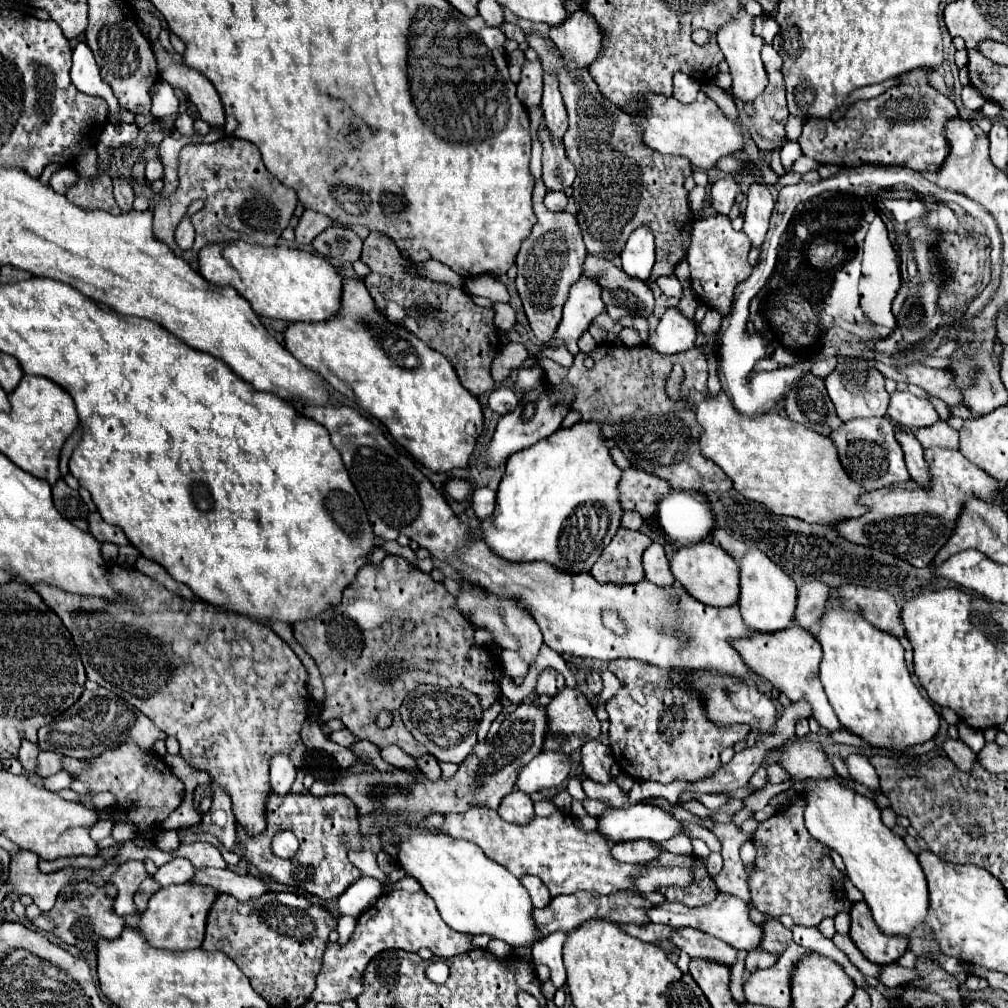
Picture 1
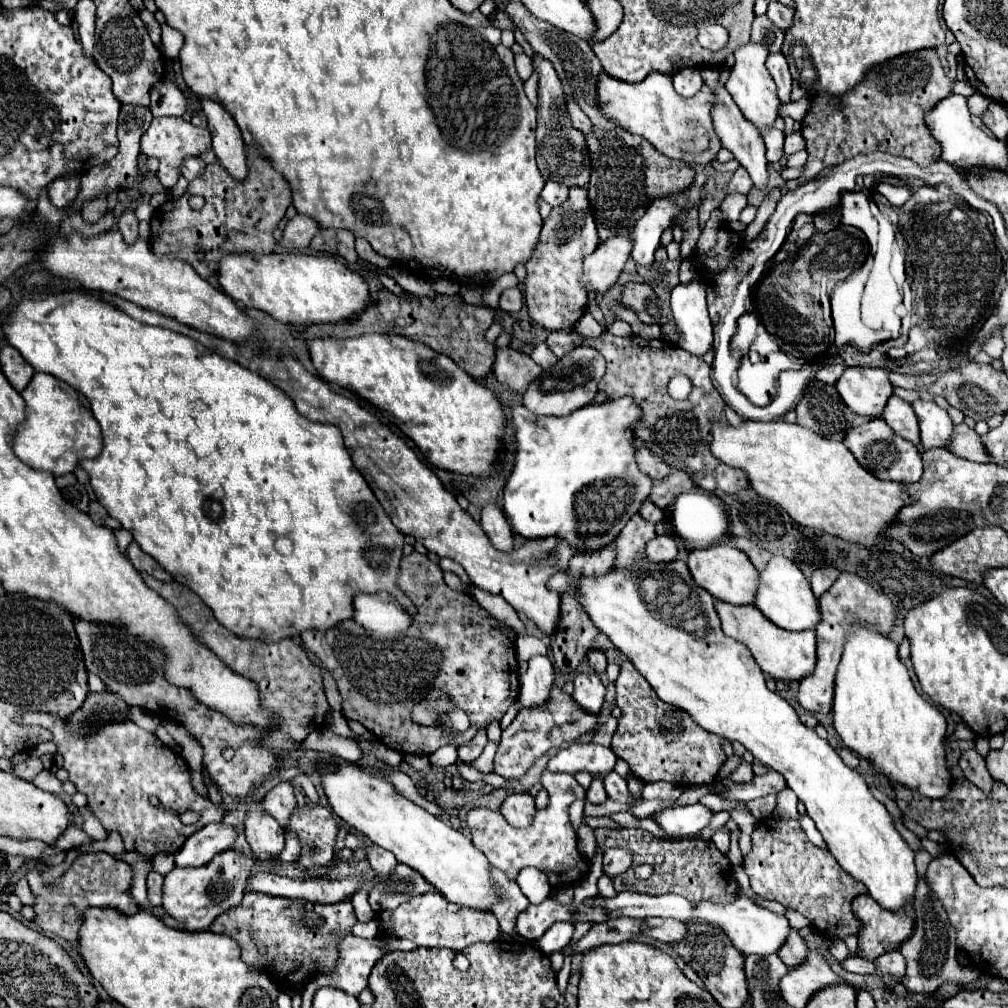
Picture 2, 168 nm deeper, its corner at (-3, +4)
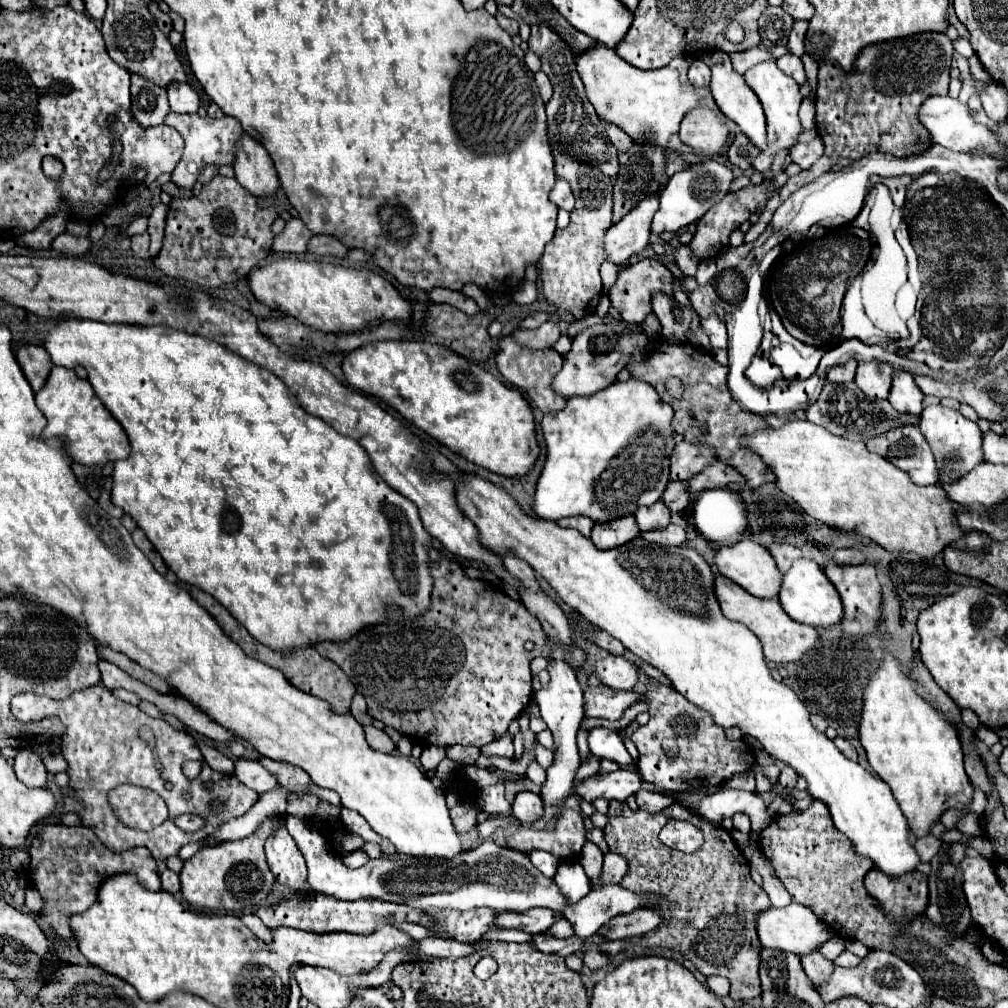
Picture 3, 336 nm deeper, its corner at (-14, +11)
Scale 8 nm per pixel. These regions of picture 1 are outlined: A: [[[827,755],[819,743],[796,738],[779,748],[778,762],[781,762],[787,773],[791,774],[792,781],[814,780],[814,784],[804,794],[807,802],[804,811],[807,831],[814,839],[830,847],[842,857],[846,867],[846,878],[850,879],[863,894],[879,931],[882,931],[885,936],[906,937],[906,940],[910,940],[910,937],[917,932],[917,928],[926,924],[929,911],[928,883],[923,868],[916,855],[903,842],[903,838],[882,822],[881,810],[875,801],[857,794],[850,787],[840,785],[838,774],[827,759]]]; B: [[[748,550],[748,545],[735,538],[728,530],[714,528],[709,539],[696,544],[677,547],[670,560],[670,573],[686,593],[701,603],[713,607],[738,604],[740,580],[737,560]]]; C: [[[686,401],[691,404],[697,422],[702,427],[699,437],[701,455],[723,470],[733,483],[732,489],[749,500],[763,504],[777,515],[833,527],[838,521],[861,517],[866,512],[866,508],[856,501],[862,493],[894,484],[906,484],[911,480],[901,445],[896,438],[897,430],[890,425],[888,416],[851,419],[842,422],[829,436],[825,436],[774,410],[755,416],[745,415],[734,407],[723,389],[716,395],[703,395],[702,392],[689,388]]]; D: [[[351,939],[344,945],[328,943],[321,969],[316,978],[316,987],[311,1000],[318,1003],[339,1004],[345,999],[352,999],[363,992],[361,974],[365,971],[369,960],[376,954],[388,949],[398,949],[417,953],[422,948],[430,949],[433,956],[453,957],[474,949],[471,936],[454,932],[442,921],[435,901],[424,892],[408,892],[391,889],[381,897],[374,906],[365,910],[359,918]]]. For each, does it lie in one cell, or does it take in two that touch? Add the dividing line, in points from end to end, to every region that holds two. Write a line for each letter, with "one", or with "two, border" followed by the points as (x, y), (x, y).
A: one
B: two, border (709, 539), (723, 549), (736, 560)
C: two, border (829, 436), (828, 439), (835, 449), (841, 468), (851, 480), (866, 491)
D: one

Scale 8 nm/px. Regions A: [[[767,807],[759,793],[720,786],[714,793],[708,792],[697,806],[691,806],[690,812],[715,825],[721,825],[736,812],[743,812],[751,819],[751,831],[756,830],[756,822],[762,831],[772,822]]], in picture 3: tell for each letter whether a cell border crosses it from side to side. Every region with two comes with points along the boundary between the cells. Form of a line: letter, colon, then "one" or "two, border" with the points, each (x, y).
A: one

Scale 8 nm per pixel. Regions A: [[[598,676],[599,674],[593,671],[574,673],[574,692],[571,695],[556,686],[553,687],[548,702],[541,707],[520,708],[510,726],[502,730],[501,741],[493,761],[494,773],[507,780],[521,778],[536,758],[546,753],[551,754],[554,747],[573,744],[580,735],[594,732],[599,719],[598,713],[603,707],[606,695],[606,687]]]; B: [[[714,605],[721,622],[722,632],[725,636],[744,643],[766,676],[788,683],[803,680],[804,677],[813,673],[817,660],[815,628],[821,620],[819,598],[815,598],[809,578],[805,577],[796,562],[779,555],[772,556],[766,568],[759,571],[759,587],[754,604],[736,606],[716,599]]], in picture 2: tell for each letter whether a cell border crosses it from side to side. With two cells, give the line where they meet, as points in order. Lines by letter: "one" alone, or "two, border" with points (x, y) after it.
A: two, border (571, 694), (585, 710), (597, 714)
B: two, border (753, 605), (774, 624), (782, 628), (793, 631), (814, 630)

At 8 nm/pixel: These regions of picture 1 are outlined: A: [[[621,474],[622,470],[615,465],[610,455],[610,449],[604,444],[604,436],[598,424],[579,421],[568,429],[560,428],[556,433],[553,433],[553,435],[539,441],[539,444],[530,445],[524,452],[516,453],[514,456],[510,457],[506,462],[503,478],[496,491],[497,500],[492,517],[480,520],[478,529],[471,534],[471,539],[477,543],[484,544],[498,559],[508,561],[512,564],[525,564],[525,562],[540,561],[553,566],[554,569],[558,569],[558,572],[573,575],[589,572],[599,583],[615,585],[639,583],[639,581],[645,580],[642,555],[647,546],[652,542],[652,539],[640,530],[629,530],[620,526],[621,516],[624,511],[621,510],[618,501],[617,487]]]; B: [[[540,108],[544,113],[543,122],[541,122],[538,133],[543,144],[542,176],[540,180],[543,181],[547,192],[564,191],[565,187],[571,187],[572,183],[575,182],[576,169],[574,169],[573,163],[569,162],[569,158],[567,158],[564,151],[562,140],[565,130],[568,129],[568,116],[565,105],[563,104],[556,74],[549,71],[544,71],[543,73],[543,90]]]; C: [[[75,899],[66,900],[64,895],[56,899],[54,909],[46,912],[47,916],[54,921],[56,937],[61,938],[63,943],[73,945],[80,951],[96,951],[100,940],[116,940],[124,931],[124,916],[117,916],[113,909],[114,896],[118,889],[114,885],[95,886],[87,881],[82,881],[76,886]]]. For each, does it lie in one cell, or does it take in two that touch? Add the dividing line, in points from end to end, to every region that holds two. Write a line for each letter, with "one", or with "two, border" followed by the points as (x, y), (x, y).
A: two, border (620, 526), (592, 563), (589, 571)
B: two, border (543, 120), (548, 132), (555, 139), (561, 140)
C: one

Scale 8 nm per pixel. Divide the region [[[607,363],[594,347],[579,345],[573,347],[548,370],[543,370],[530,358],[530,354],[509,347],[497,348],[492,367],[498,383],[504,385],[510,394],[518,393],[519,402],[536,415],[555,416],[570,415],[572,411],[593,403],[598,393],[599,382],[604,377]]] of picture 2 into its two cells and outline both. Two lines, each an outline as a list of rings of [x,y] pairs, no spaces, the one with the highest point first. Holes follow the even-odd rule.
[[[589,345],[573,347],[568,355],[561,357],[550,369],[542,370],[540,376],[530,383],[523,396],[519,397],[519,402],[536,415],[555,417],[570,415],[572,411],[584,407],[587,403],[593,403],[606,369],[606,360],[594,347]]]
[[[509,347],[496,349],[493,375],[512,395],[514,392],[518,393],[518,397],[523,396],[530,383],[540,376],[542,370],[542,367],[530,358],[530,354],[525,355]]]

